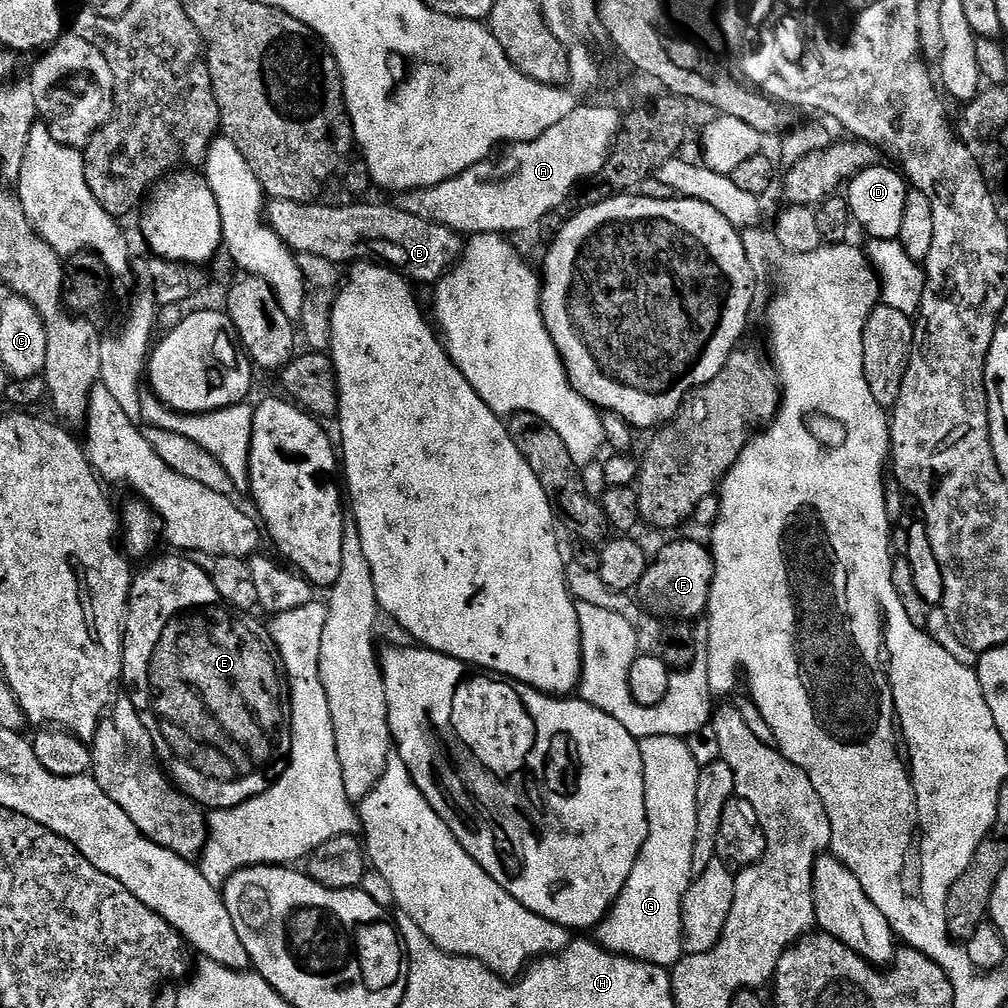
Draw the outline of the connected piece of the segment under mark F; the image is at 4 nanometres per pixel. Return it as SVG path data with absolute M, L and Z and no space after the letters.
M676 540L651 557L640 579L640 604L650 615L664 616L660 618L665 621L692 622L695 616L703 617L707 613L715 573L716 564L705 545L703 548L696 540Z

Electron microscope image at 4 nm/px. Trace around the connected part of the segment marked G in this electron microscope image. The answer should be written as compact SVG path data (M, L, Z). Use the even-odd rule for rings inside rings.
M655 736L640 741L640 753L642 754L642 766L644 767L644 781L646 782L646 814L648 815L648 837L638 854L638 862L634 862L634 870L630 870L630 878L626 878L626 886L618 894L618 898L609 908L604 919L600 921L595 929L595 939L608 952L613 952L619 956L629 956L632 960L641 960L647 964L653 964L659 968L671 969L672 965L679 962L681 956L685 955L683 948L683 924L682 924L682 904L683 896L688 887L691 886L693 878L691 876L691 858L694 855L694 844L696 834L696 815L698 814L698 778L701 768L696 764L693 755L688 749L687 739L679 736Z

